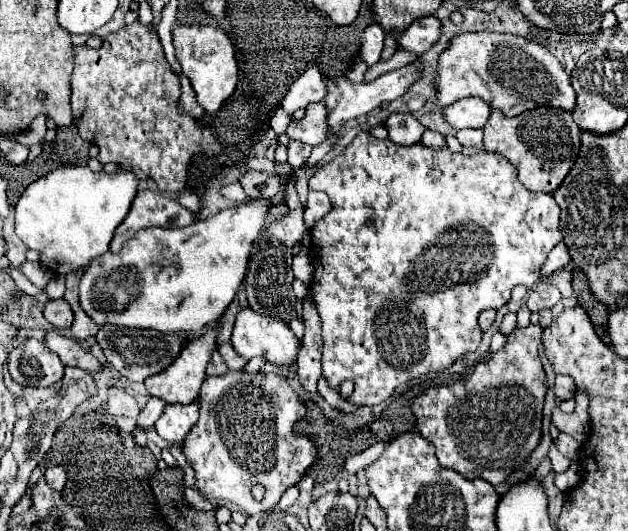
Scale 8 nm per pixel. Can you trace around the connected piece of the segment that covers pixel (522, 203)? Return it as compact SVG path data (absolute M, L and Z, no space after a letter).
M361 131L351 145L339 153L331 163L319 167L313 177L309 179L309 189L325 191L331 199L333 209L313 225L311 229L311 251L309 259L315 267L313 283L311 283L311 297L317 307L321 319L321 337L323 337L323 375L331 389L339 391L345 379L355 383L355 391L347 397L353 405L377 405L391 397L395 387L405 381L411 381L425 373L435 373L447 369L457 357L475 351L481 343L483 331L477 325L477 315L483 309L499 309L511 299L511 289L515 285L533 287L541 277L541 267L549 255L549 251L563 239L559 231L559 205L555 203L553 195L547 193L531 193L517 181L515 167L501 157L499 153L479 151L475 155L451 153L447 147L433 149L423 143L415 143L409 147L395 145L389 139L375 139L369 131Z

